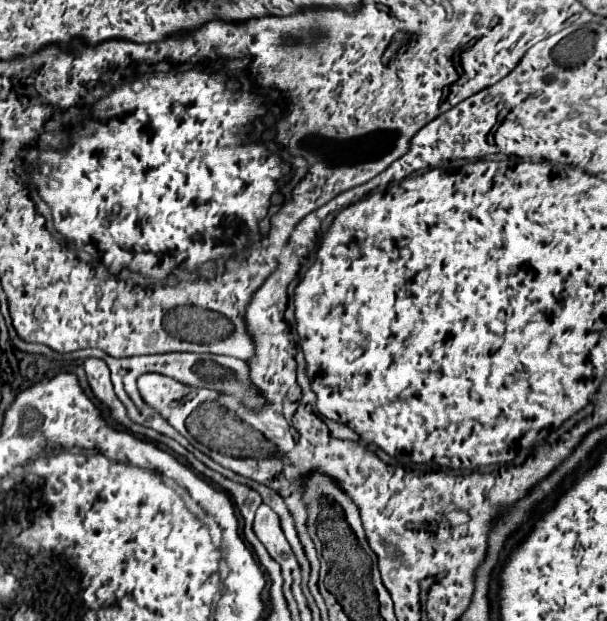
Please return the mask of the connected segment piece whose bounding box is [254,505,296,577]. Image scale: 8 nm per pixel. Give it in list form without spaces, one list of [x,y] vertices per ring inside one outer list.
[[[266,505],[258,507],[256,519],[254,519],[254,533],[262,541],[262,545],[270,553],[270,557],[274,561],[278,561],[282,565],[282,569],[290,571],[290,577],[292,577],[292,563],[296,563],[296,557],[280,529],[278,515],[270,507],[266,507]]]

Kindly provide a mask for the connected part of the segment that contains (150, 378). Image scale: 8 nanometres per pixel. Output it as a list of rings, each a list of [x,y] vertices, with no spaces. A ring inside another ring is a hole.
[[[150,373],[138,379],[138,391],[144,403],[152,407],[156,413],[160,413],[190,443],[194,443],[194,439],[188,435],[186,429],[188,415],[206,401],[218,403],[220,397],[226,397],[208,389],[182,385],[164,375],[150,375]]]

